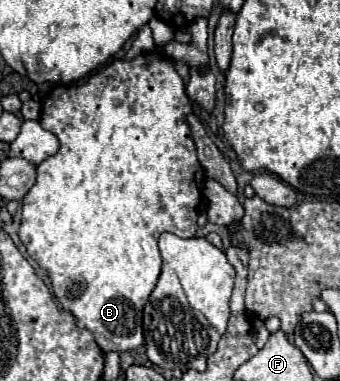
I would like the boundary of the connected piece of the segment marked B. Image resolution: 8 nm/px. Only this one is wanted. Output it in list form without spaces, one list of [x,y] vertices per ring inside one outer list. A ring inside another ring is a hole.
[[[148,52],[148,54],[136,56],[132,60],[116,60],[108,66],[104,66],[98,74],[90,76],[90,80],[84,82],[82,86],[58,86],[50,92],[50,96],[46,98],[46,102],[42,106],[40,124],[42,124],[42,128],[46,128],[48,132],[52,132],[58,138],[60,150],[36,166],[36,184],[28,190],[28,194],[22,200],[20,240],[26,246],[28,256],[34,258],[38,262],[38,266],[48,272],[56,300],[62,304],[64,310],[70,310],[74,314],[76,324],[80,328],[86,328],[94,334],[98,346],[104,352],[132,350],[144,342],[144,338],[142,338],[142,308],[144,308],[150,292],[154,290],[158,276],[160,276],[160,268],[162,268],[162,260],[158,260],[160,258],[158,236],[162,232],[172,232],[180,238],[192,238],[198,230],[196,218],[198,218],[198,208],[202,202],[206,174],[196,158],[194,138],[190,132],[190,124],[186,120],[188,114],[192,114],[192,104],[190,104],[190,98],[186,96],[184,82],[180,78],[180,74],[176,72],[174,62],[160,52]]]

